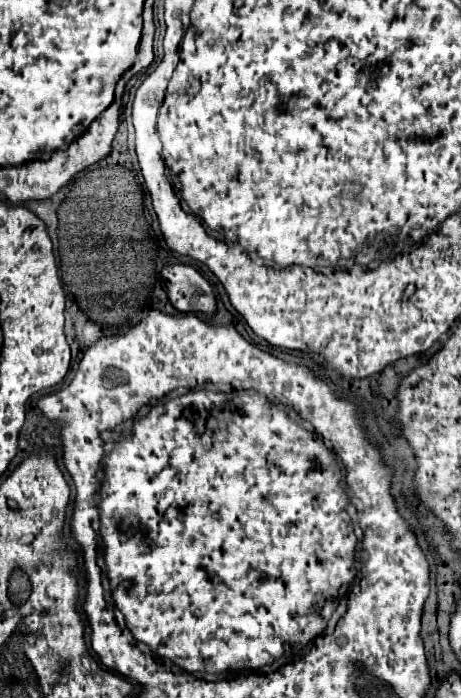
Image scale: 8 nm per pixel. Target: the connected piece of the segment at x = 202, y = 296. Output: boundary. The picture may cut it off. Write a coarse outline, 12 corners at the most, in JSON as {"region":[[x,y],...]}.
{"region":[[165,266],[161,278],[179,312],[215,314],[213,288],[195,268]]}

